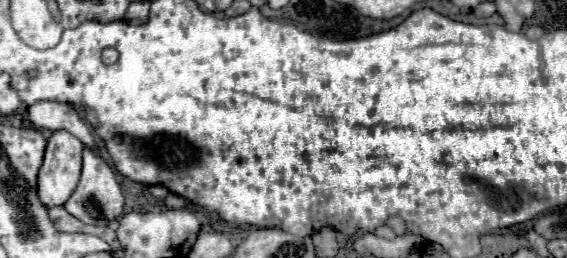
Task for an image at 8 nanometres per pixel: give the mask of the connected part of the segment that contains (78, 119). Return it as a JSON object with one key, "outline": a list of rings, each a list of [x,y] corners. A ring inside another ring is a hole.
{"outline":[[[40,101],[40,103],[34,103],[28,107],[28,121],[36,129],[46,129],[46,131],[64,129],[64,131],[72,133],[74,137],[78,137],[86,147],[98,151],[98,145],[94,141],[94,135],[92,135],[88,123],[80,115],[80,111],[76,111],[74,107],[54,103],[54,101]]]}

